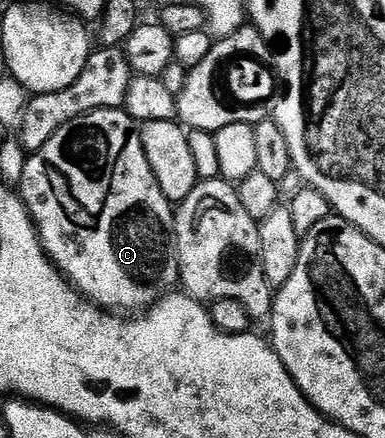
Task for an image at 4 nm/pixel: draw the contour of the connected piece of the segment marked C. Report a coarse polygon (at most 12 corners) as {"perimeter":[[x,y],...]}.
{"perimeter":[[98,108],[27,156],[47,257],[112,314],[180,283],[137,121]]}

